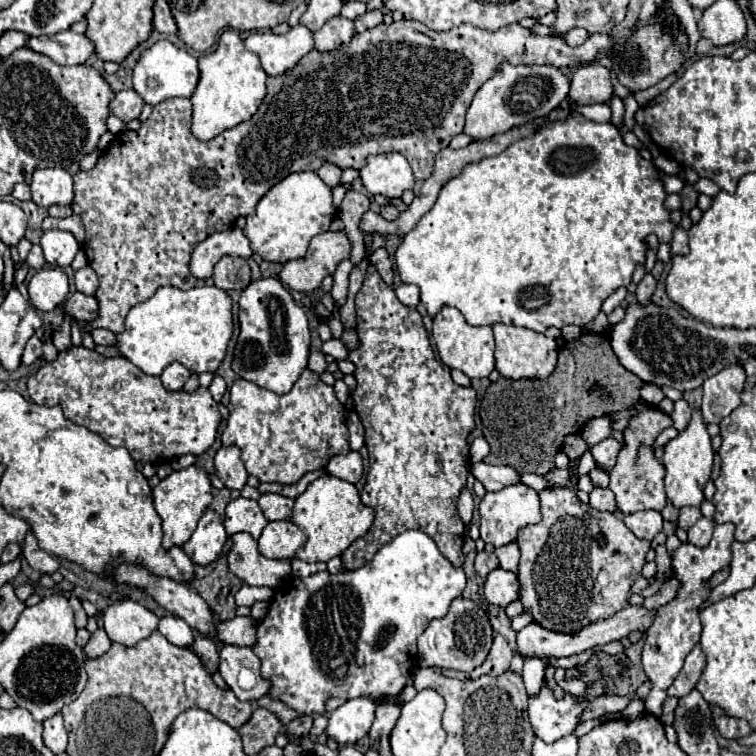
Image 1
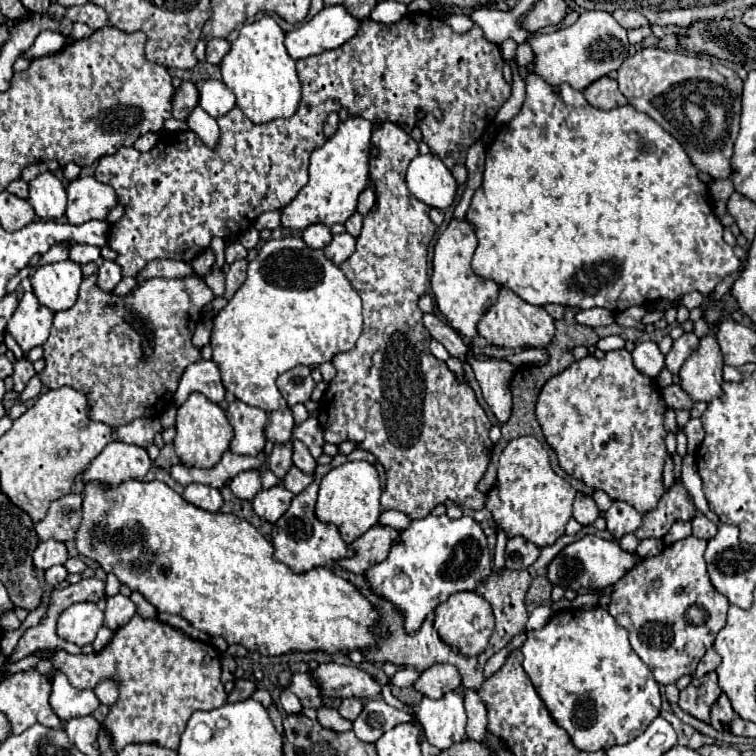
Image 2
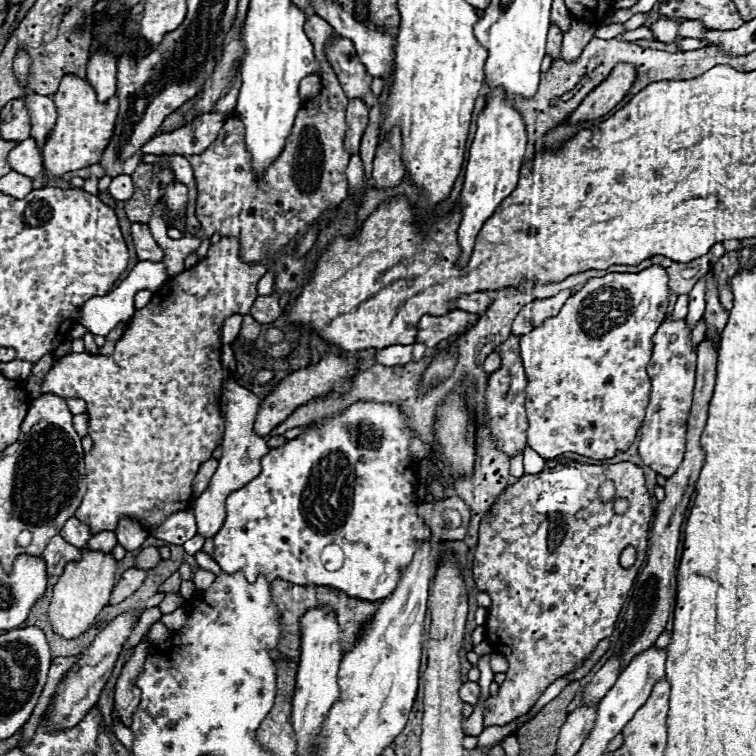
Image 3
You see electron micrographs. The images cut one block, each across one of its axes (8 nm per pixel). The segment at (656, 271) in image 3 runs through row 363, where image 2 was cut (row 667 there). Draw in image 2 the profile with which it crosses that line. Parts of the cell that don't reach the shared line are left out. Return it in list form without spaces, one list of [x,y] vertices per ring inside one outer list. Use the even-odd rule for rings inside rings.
[[[598,606],[592,610],[560,610],[540,630],[526,632],[526,642],[520,648],[524,654],[522,666],[544,700],[552,718],[570,734],[576,748],[586,752],[608,750],[616,744],[626,744],[640,736],[660,714],[660,686],[650,668],[638,658],[628,642],[628,632]]]

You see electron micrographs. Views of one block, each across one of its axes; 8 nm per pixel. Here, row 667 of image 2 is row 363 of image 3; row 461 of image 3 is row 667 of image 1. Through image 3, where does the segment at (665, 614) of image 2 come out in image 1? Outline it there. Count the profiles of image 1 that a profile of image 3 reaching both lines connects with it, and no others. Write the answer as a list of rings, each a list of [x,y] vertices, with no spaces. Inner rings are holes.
[[[718,524],[714,528],[714,536],[708,546],[698,548],[686,542],[672,552],[672,570],[680,582],[680,588],[678,588],[676,598],[664,604],[658,610],[658,616],[654,616],[654,624],[644,632],[646,638],[644,638],[644,648],[642,648],[642,668],[648,680],[652,682],[650,694],[644,700],[644,704],[646,704],[646,712],[654,716],[662,714],[662,702],[666,700],[666,688],[670,688],[670,684],[674,682],[674,676],[678,676],[678,672],[682,670],[684,658],[700,642],[702,626],[700,626],[698,614],[700,614],[702,604],[706,602],[706,596],[710,596],[710,586],[706,586],[706,582],[716,572],[720,572],[722,568],[730,564],[732,560],[730,544],[732,542],[734,542],[734,524]]]

